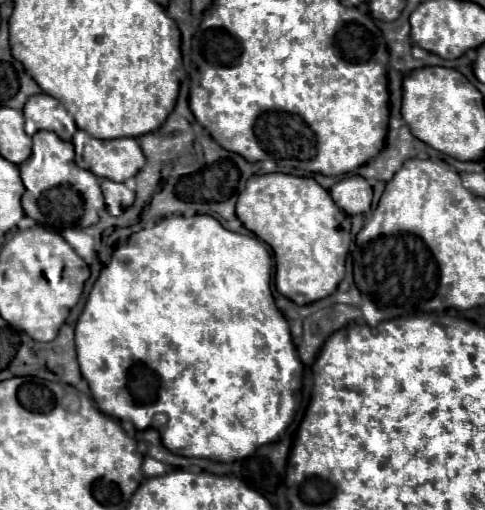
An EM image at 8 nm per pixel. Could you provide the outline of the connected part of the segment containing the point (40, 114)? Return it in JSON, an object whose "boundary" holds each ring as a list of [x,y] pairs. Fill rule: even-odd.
{"boundary":[[[36,94],[30,96],[23,108],[25,132],[33,136],[37,131],[50,130],[58,134],[58,138],[70,142],[76,128],[74,118],[64,110],[64,106],[48,96],[48,94]]]}

